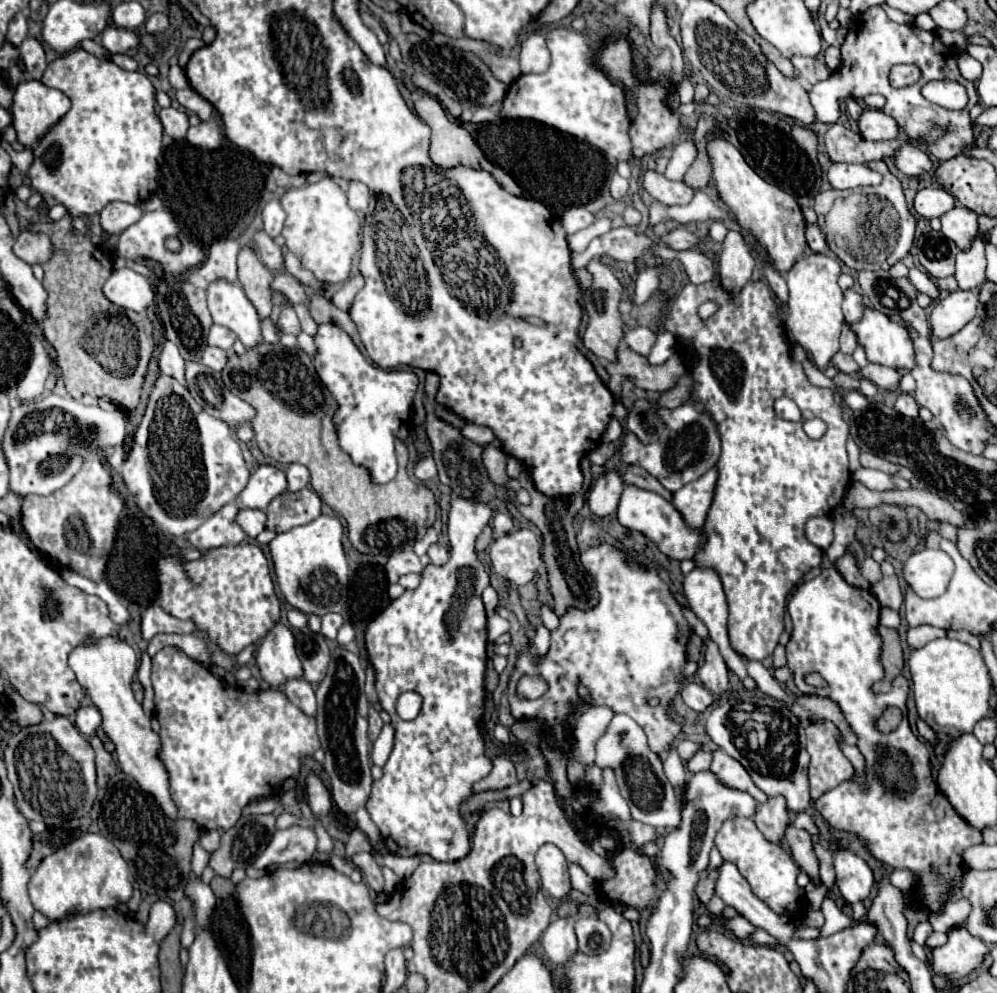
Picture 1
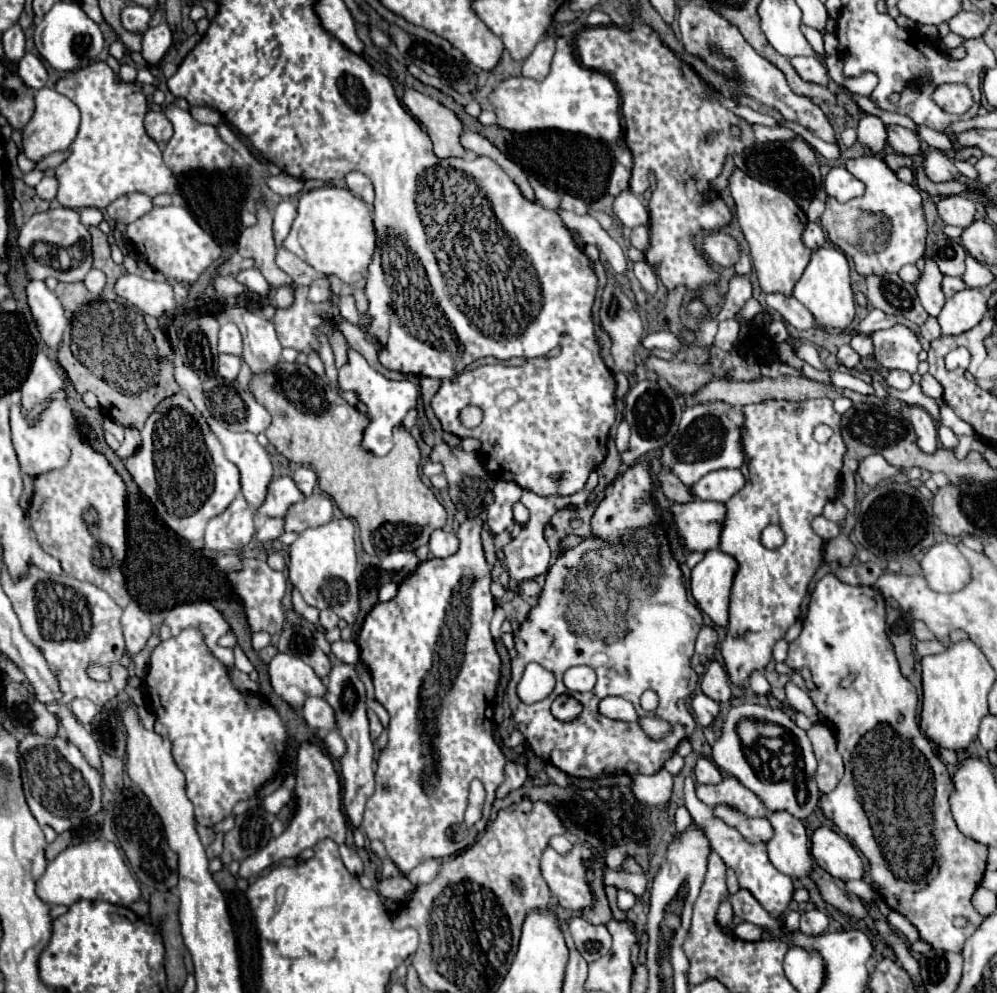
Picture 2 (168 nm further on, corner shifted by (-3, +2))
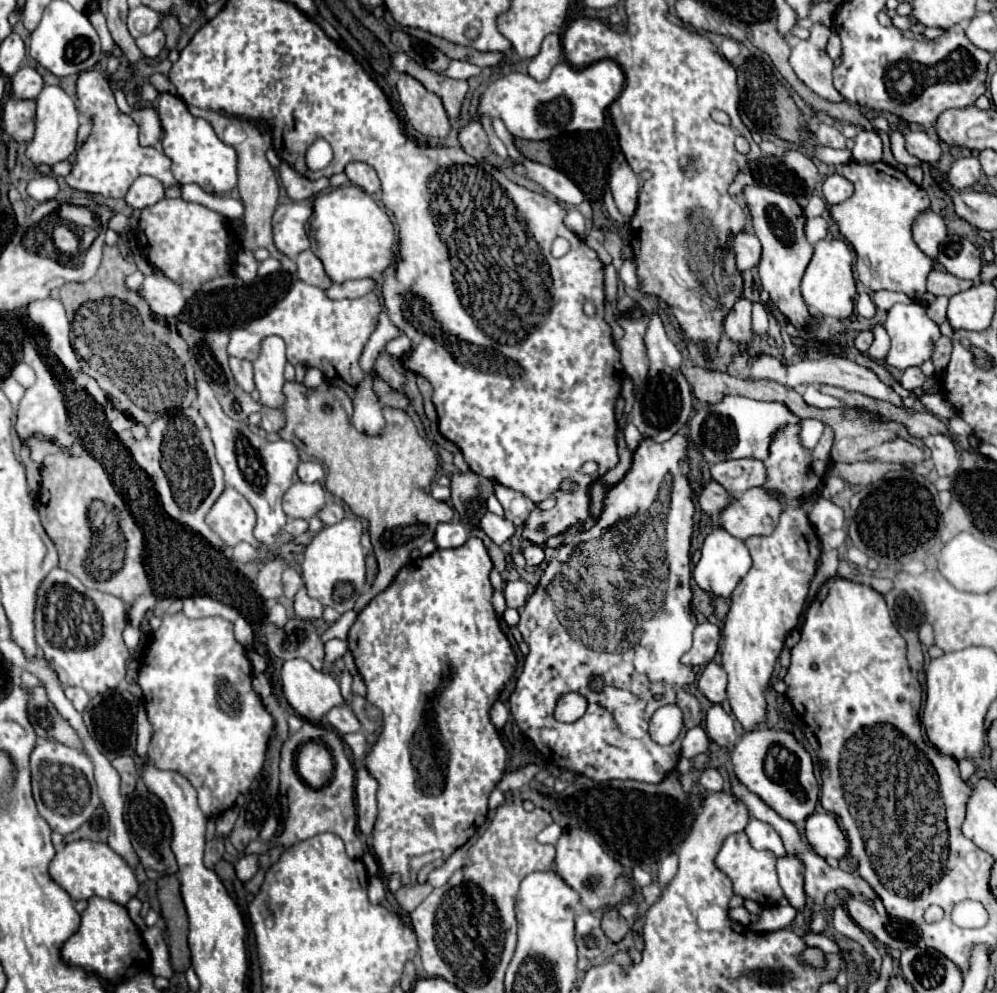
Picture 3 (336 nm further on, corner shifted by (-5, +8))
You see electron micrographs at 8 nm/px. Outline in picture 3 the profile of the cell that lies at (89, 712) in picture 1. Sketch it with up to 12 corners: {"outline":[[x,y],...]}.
{"outline":[[67,687],[77,711],[83,711],[89,703],[89,695],[79,687]]}

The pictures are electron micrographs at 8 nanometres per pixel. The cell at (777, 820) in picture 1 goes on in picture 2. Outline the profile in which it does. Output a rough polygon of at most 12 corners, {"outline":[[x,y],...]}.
{"outline":[[785,811],[767,819],[775,869],[791,879],[809,877],[813,863],[805,825]]}

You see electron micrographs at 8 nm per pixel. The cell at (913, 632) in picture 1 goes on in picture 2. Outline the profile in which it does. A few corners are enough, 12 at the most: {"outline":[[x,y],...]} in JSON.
{"outline":[[919,641],[915,645],[921,657],[943,653],[939,641]]}

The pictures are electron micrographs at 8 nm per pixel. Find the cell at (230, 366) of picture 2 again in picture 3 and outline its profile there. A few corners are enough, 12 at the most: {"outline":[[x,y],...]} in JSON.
{"outline":[[229,357],[237,385],[251,393],[255,389],[253,365]]}

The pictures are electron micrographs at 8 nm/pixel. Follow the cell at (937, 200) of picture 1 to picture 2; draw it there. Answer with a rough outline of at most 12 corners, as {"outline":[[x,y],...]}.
{"outline":[[951,195],[937,203],[947,225],[967,227],[975,201]]}

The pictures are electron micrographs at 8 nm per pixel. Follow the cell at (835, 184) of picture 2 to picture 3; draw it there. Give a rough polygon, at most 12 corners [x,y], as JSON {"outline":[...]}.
{"outline":[[839,173],[823,181],[829,205],[849,199],[853,183]]}

